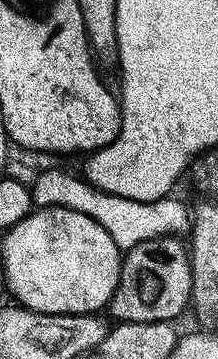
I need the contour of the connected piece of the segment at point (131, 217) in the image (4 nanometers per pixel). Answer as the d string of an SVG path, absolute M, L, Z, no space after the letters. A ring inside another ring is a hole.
M44 169L30 187L33 204L37 208L64 207L86 213L110 233L111 239L122 251L130 250L144 240L160 235L180 235L183 234L182 231L187 232L191 228L191 210L172 195L154 202L132 201L130 198L98 190L88 180L76 175L62 169Z

